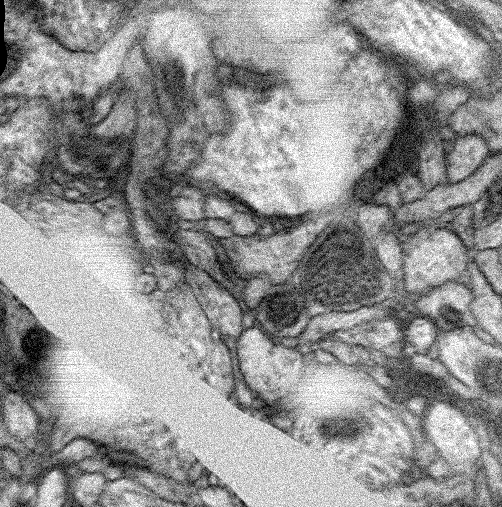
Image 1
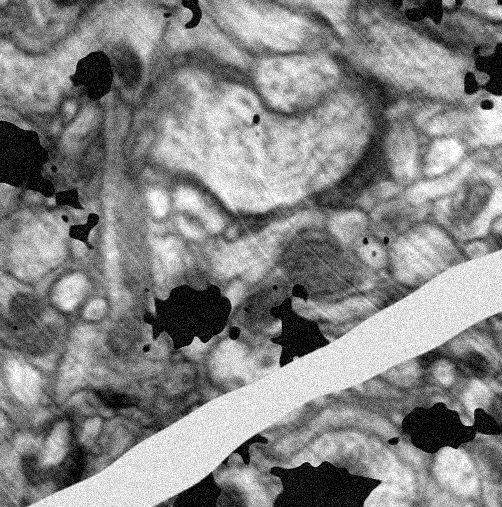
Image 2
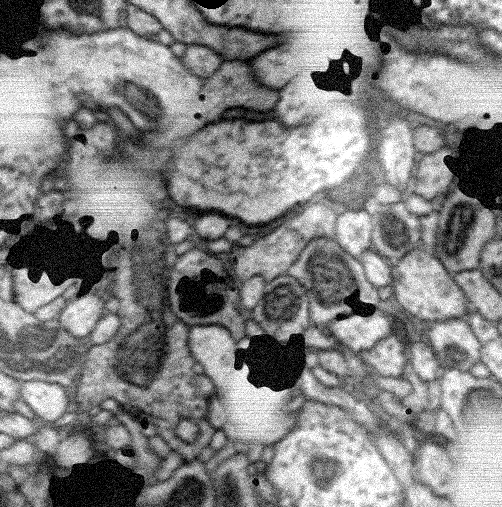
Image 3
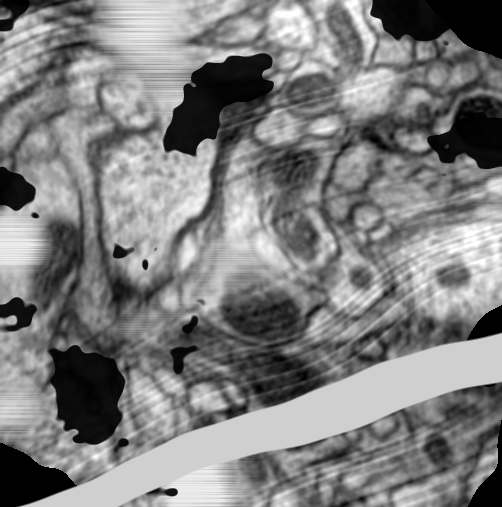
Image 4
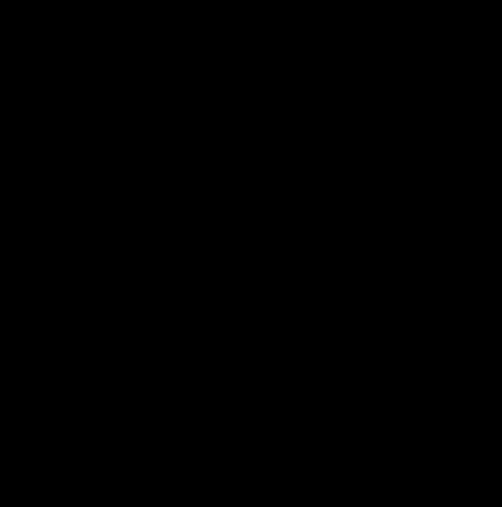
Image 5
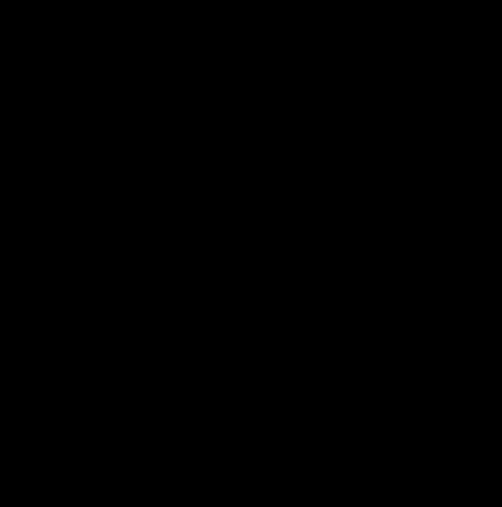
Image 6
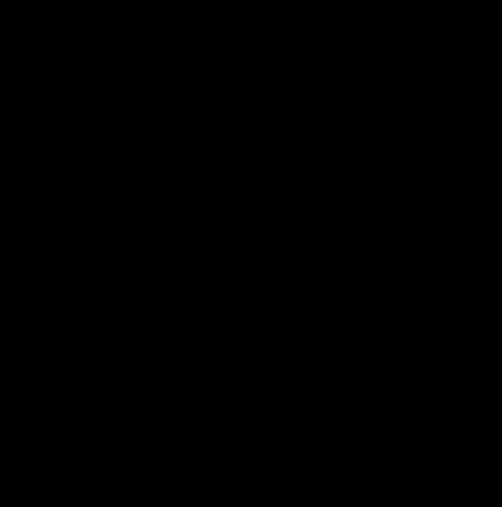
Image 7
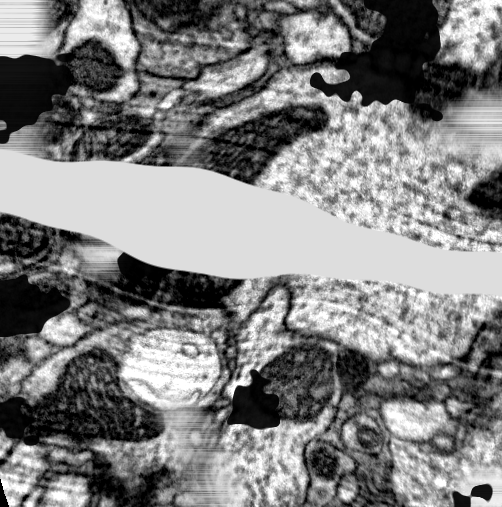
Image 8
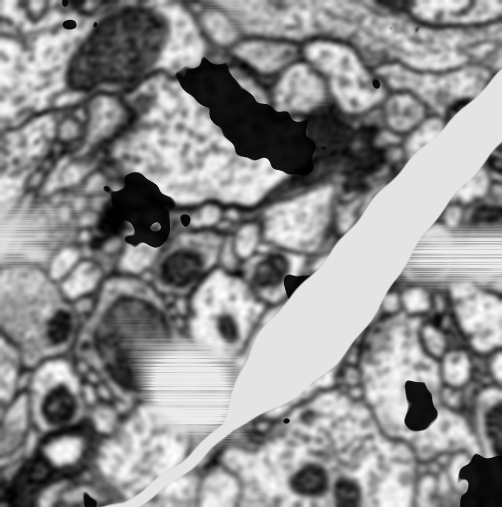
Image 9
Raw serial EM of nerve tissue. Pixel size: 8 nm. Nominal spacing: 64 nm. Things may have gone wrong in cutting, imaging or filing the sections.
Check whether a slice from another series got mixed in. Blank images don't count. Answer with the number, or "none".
8

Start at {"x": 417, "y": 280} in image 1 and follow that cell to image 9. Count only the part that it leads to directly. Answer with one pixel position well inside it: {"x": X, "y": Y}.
{"x": 490, "y": 322}

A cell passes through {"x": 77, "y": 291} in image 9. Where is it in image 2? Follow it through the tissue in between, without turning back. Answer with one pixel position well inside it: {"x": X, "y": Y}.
{"x": 68, "y": 294}

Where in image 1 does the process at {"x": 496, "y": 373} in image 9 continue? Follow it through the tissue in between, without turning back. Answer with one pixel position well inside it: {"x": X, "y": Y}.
{"x": 448, "y": 305}

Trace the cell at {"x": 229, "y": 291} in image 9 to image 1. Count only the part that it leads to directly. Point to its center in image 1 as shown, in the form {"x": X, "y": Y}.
{"x": 269, "y": 371}

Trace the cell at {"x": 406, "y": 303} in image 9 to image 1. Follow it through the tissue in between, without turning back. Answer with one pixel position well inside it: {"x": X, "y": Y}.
{"x": 391, "y": 255}

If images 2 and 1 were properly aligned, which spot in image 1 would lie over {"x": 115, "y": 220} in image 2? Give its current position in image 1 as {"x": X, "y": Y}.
{"x": 146, "y": 217}

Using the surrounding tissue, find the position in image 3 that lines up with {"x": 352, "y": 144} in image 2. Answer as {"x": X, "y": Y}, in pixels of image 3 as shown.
{"x": 356, "y": 142}

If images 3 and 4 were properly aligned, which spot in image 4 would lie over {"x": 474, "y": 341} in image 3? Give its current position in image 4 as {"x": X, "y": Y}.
{"x": 418, "y": 90}

